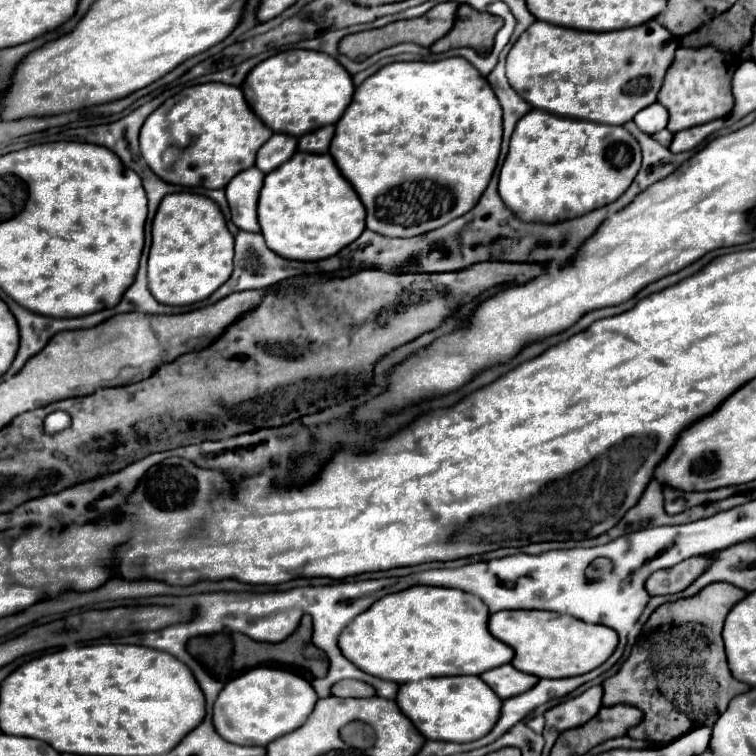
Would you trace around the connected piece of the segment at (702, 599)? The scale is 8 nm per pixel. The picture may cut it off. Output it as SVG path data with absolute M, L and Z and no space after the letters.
M711 583L691 599L679 599L679 601L661 605L649 617L649 621L643 625L641 637L637 639L629 659L623 663L619 673L603 681L603 691L605 691L603 705L605 707L613 707L617 703L633 705L633 707L641 709L645 715L641 725L629 729L627 735L631 739L643 739L643 741L653 743L655 747L663 747L693 729L713 727L717 717L721 717L721 713L725 713L729 701L751 689L749 685L737 681L735 677L731 683L731 673L727 669L723 639L721 639L721 629L723 629L723 621L725 621L727 613L745 595L747 593L743 589L739 589L731 583Z

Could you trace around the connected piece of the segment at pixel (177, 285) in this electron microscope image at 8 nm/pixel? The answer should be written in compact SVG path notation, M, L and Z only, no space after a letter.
M175 193L161 201L153 219L147 287L161 305L183 307L207 299L233 271L233 235L219 207L201 195Z

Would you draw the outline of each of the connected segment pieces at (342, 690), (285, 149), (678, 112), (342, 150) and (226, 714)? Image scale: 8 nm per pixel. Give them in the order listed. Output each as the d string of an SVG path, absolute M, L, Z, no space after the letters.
M345 679L333 685L333 695L335 697L375 697L375 689L369 683L355 681L355 679Z
M275 133L269 137L269 141L265 141L265 145L257 151L257 161L255 167L259 167L263 173L271 173L273 169L277 169L279 165L283 165L285 161L289 161L289 157L297 151L297 137L291 135L283 135L283 133Z
M679 47L673 59L673 65L667 69L665 81L657 101L669 111L667 129L671 133L709 123L713 119L725 117L733 107L731 95L731 77L739 65L739 57L733 53L721 53L713 47L705 49L683 49Z
M447 57L447 59L441 59L441 61L433 61L433 63L425 63L425 61L389 63L389 65L381 67L377 73L373 73L371 77L367 77L355 89L351 105L345 109L341 119L335 123L335 137L331 141L329 153L335 159L337 167L341 169L343 177L353 185L353 189L361 197L361 201L367 209L367 229L371 229L379 235L385 235L385 237L415 237L415 235L433 231L437 227L443 227L445 223L465 215L479 201L481 193L485 191L485 187L491 181L491 175L495 171L497 157L499 157L499 151L501 151L501 135L503 135L501 115L503 115L501 105L499 105L491 85L463 57Z
M253 667L223 687L223 691L219 693L219 697L213 705L213 723L215 723L217 733L223 739L233 741L237 745L269 745L277 737L283 737L285 733L301 727L305 723L305 717L309 717L309 713L313 713L313 705L317 701L319 701L317 693L313 691L311 683L305 681L303 677L283 671L283 669Z

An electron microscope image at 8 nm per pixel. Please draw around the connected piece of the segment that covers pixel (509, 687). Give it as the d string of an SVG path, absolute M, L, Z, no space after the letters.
M501 665L497 669L485 671L485 673L481 673L481 679L501 699L509 699L509 697L521 695L521 693L533 689L533 685L537 685L537 681L539 681L539 677L529 675L529 673L521 673L519 669L513 669L513 665Z

